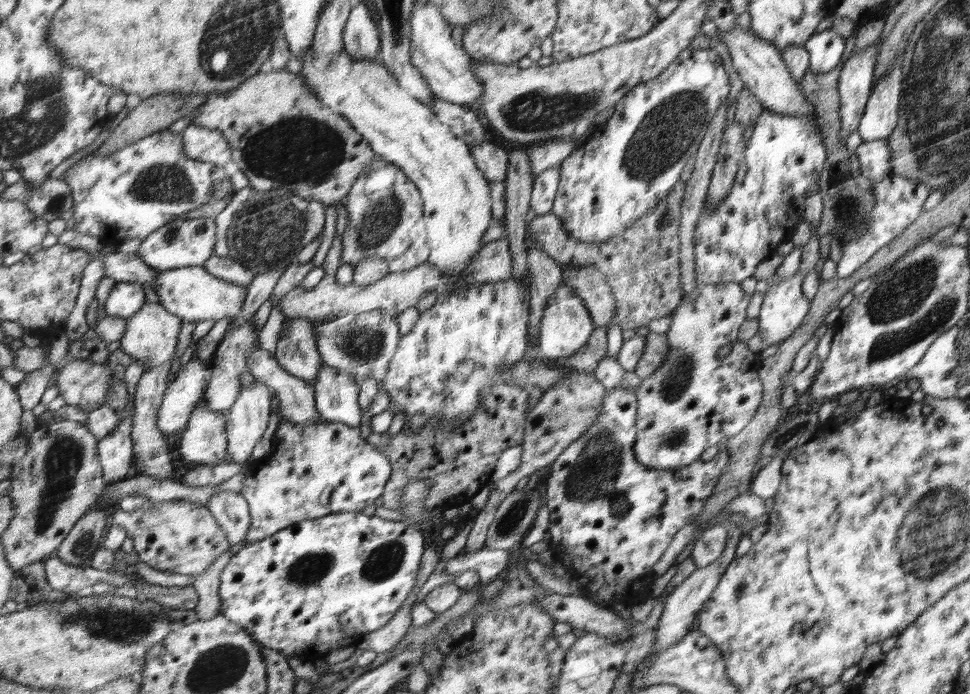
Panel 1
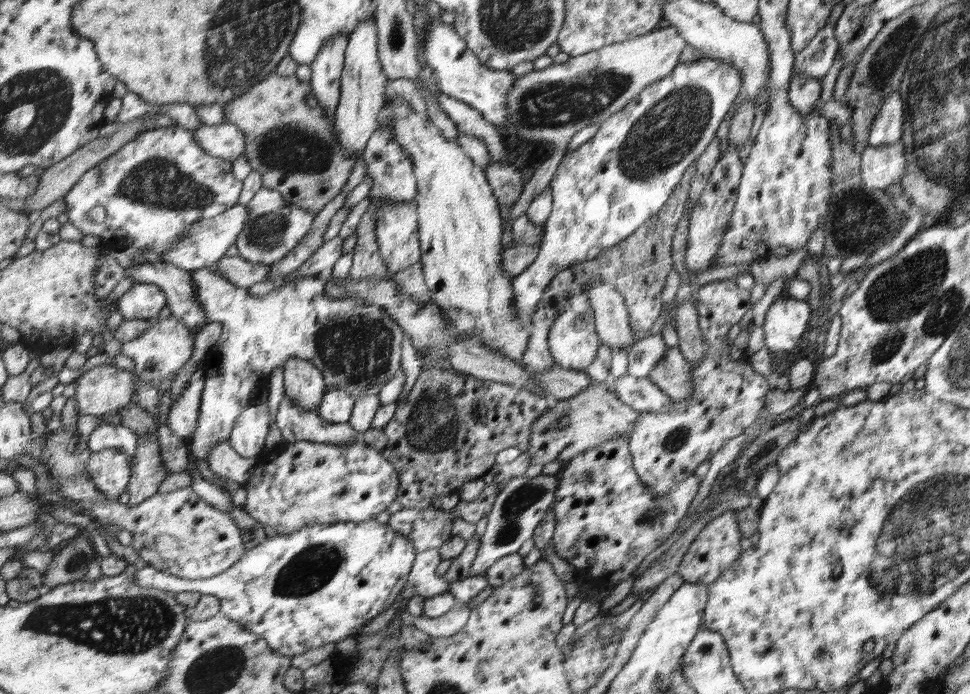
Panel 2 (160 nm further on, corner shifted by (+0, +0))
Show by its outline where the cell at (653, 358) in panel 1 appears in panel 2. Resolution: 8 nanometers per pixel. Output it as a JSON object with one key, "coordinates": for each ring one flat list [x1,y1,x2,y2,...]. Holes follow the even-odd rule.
{"coordinates":[[665,346,666,354,648,375,656,386,659,386,673,402,686,402,693,393,690,384,690,365,682,356,678,346]]}

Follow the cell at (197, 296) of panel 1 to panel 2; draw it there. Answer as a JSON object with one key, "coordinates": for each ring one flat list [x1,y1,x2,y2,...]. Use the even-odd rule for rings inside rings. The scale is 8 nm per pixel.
{"coordinates":[[209,267,194,269,191,279,207,322,220,322,223,326,218,342,209,347,202,360,206,371,202,407,197,430,188,442,188,452,197,461,207,460,213,446,229,440,239,415,247,410,250,403,256,402,250,397,252,390,264,388,272,370,284,367,291,356,309,360,323,373,326,386,344,388,355,398,377,395,400,368,402,328,399,324,381,306,354,303,350,298,335,299,327,295,324,282,317,275,281,284,261,297,250,295,248,288,232,284]]}

